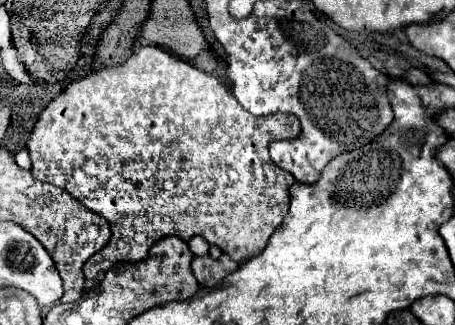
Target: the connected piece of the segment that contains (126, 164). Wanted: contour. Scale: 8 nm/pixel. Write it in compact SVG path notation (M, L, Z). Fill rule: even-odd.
M142 46L138 52L128 56L124 62L120 62L120 64L116 64L112 68L103 68L94 72L94 74L88 74L84 78L78 78L78 80L70 82L62 90L62 94L58 94L38 114L38 122L36 122L32 134L30 134L28 142L26 142L26 150L28 150L30 158L32 158L32 176L36 180L64 188L72 198L76 198L90 212L102 216L112 228L112 238L108 240L108 244L100 252L92 254L86 260L84 268L82 268L84 276L90 280L90 278L96 278L98 272L106 272L118 262L138 262L138 260L146 258L150 246L156 244L164 236L178 236L184 242L188 242L192 236L200 234L210 244L218 246L224 254L228 254L238 264L242 260L250 260L250 258L258 256L266 248L268 238L272 236L272 232L282 224L282 220L284 220L284 216L288 214L288 208L290 208L288 188L296 182L296 178L290 172L286 172L282 168L276 168L276 164L272 162L272 158L268 154L268 146L270 146L272 140L282 140L282 138L292 138L294 136L290 126L300 126L300 120L296 116L284 114L284 112L270 114L268 118L258 118L258 116L250 114L248 110L244 110L236 102L232 92L216 76L194 68L192 64L180 60L178 56L170 56L168 52L164 52L158 46Z

